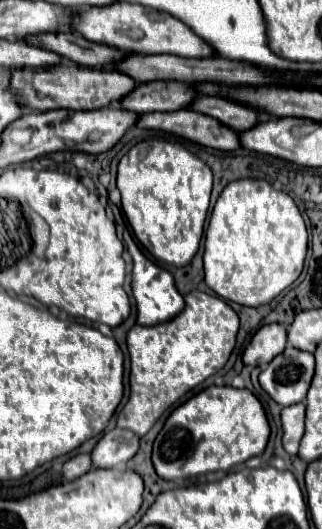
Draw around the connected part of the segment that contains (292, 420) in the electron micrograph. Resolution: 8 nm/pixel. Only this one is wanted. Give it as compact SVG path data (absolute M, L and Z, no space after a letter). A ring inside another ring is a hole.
M304 401L282 409L282 427L284 427L282 443L290 455L298 453L298 445L304 435L304 417L306 417L306 403Z

